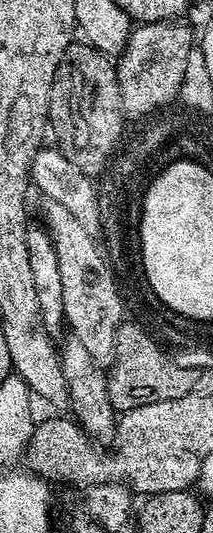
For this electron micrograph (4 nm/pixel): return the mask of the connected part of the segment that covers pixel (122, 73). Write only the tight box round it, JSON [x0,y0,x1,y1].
[116,22,196,112]

